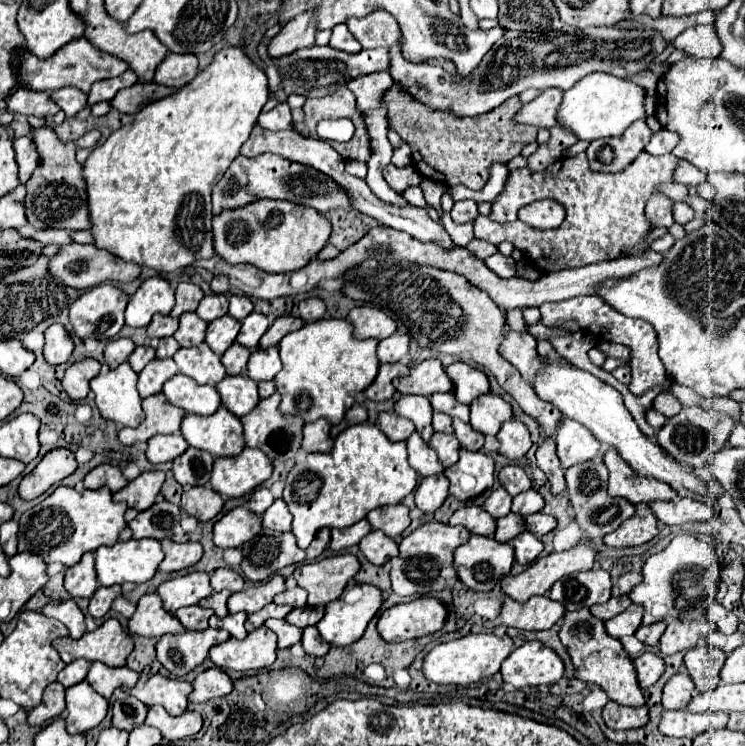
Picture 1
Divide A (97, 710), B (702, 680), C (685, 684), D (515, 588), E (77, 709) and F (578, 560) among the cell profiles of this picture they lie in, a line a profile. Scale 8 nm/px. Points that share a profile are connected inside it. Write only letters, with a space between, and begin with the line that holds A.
A E
B
C
D F

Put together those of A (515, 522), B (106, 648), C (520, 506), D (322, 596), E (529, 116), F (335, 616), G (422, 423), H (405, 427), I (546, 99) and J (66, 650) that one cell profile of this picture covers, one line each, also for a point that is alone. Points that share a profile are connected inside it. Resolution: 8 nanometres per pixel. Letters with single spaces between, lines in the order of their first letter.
A
B J
C
D
E I
F
G
H

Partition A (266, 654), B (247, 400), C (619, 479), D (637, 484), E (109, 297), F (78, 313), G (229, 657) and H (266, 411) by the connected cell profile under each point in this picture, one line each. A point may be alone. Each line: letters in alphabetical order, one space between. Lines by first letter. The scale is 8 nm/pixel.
A G
B
C D
E F
H

